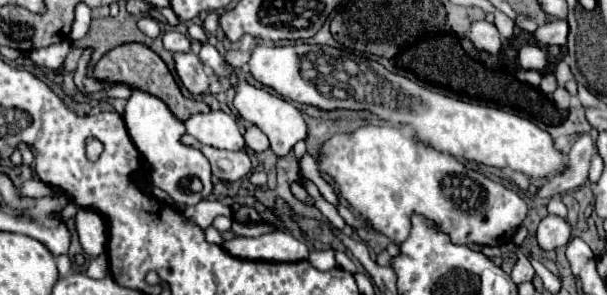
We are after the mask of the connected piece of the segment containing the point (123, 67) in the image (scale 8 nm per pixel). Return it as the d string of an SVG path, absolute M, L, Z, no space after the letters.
M125 43L125 45L119 45L119 47L107 51L99 59L99 63L95 65L93 77L95 79L107 79L107 81L119 81L119 83L129 85L131 89L141 89L141 91L151 93L151 95L159 97L173 111L173 115L177 119L181 119L181 121L187 121L193 113L207 113L207 111L211 111L205 103L185 99L181 95L173 75L169 73L167 65L163 63L163 59L157 53L153 53L147 45L141 45L141 43Z

